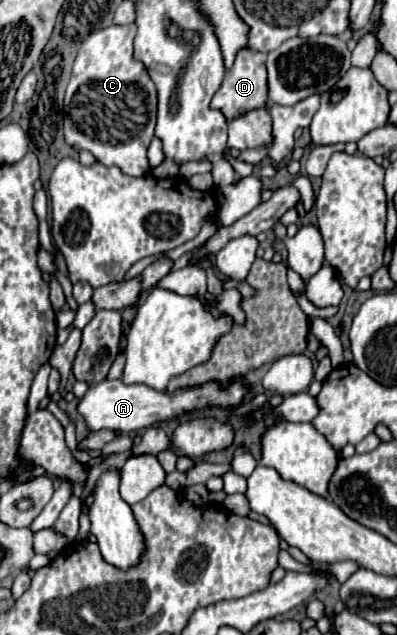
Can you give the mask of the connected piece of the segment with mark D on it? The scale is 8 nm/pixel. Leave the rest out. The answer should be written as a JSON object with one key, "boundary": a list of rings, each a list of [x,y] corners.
{"boundary":[[[250,48],[238,52],[232,70],[226,72],[212,106],[218,108],[228,120],[238,114],[258,108],[268,102],[266,82],[266,54]]]}

